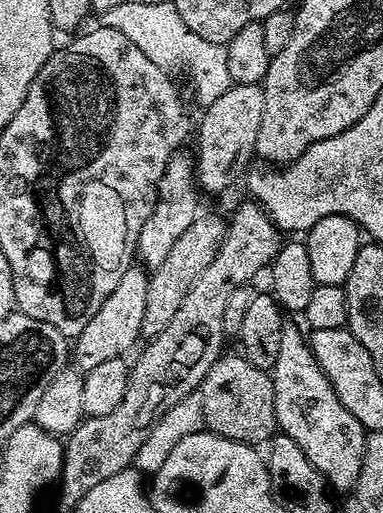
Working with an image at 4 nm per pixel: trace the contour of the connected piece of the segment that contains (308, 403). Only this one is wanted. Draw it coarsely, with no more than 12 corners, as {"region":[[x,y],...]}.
{"region":[[299,328],[271,374],[280,434],[352,492],[367,432]]}

